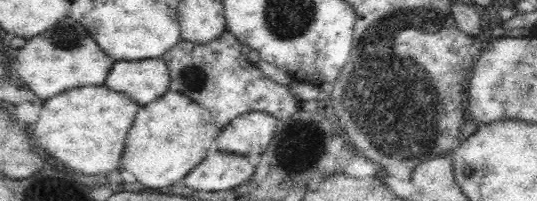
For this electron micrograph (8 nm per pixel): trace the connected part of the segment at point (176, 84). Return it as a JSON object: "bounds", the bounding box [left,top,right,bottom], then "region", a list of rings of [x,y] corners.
{"bounds":[160,30,301,130],"region":[[[225,30],[217,39],[205,44],[180,38],[171,50],[160,56],[170,72],[168,90],[183,93],[205,107],[215,124],[219,124],[219,130],[246,112],[263,111],[275,118],[287,118],[301,106],[289,87],[267,78],[254,62],[248,61],[241,46],[237,37]]]}

